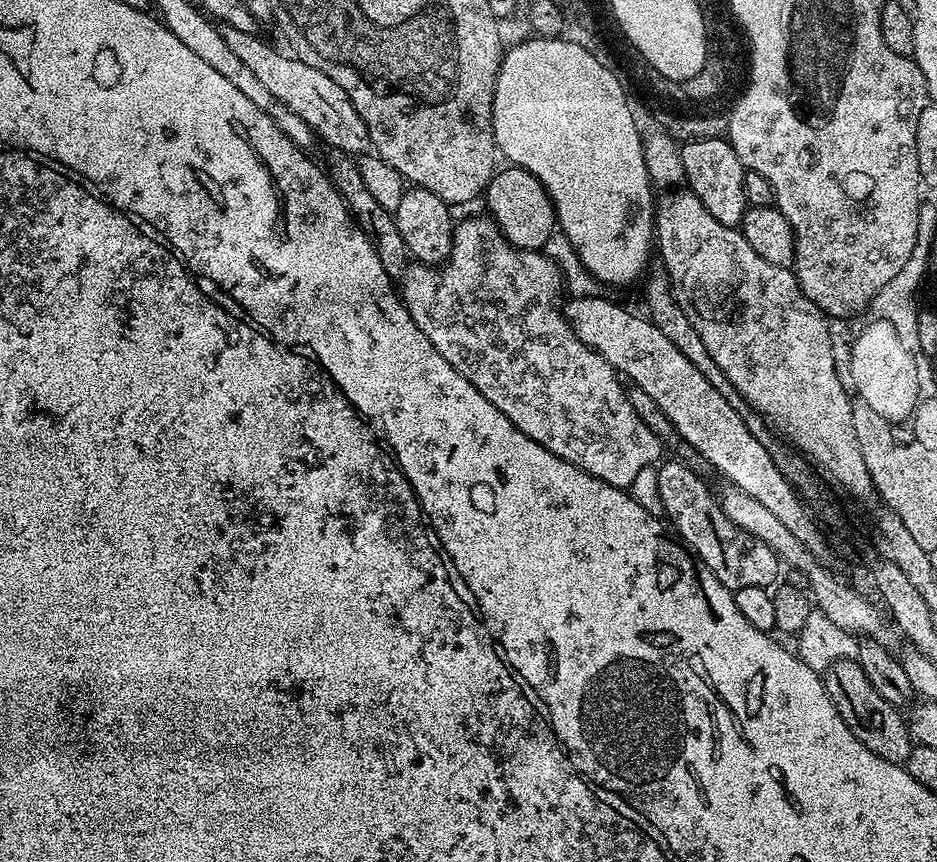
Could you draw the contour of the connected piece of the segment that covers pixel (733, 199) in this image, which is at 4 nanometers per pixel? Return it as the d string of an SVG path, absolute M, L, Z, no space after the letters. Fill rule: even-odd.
M702 138L701 140L685 140L680 144L682 170L688 189L695 194L698 202L710 210L722 226L736 228L744 221L744 213L750 205L746 198L744 185L745 167L743 162L734 154L732 145L724 138Z

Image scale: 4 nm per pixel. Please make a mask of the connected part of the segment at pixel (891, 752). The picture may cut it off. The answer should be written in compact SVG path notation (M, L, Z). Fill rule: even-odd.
M839 660L828 667L822 679L838 714L842 714L842 722L850 726L854 738L866 746L878 758L886 758L886 762L907 765L914 747L914 741L908 730L908 721L902 715L901 709L895 704L886 702L870 686L870 678L866 678L866 670L862 670L859 660Z

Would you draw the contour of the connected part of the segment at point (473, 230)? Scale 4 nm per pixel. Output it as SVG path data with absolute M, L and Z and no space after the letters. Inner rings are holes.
M484 214L472 216L469 220L464 220L461 224L459 221L455 225L452 234L452 253L448 255L448 259L443 264L436 267L419 262L409 263L408 268L404 271L402 283L404 283L404 288L402 284L402 299L406 310L410 314L410 318L414 318L418 330L422 330L422 334L426 334L426 338L430 338L434 350L438 350L438 354L442 354L442 358L446 358L446 362L450 362L450 366L454 366L454 370L458 370L458 374L462 374L462 378L469 380L483 396L490 402L494 402L494 406L498 406L498 410L502 410L502 414L506 414L506 418L510 418L510 422L514 422L514 426L518 426L518 430L522 430L522 434L534 438L534 442L546 446L546 450L550 450L550 454L558 454L558 458L586 470L594 478L615 488L625 490L631 489L634 478L638 478L639 471L653 467L661 459L662 440L635 413L628 401L625 385L620 385L622 383L621 377L597 352L587 348L569 328L568 321L564 319L562 311L562 299L560 300L560 295L565 295L566 292L564 278L560 275L559 266L544 255L543 251L528 252L524 248L514 248L501 234L499 226L491 218Z

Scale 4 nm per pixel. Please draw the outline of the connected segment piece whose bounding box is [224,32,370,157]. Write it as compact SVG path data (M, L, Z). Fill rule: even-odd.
M256 32L224 34L224 37L230 40L230 50L234 50L237 58L242 58L242 63L249 68L250 74L261 80L266 85L266 90L270 90L270 94L274 94L274 98L282 102L282 106L294 110L294 114L298 114L298 118L302 118L306 126L316 131L317 137L323 143L325 140L329 144L327 146L329 149L347 152L354 157L369 151L370 141L366 126L358 110L354 110L354 102L350 102L346 90L342 90L338 82L326 78L322 70L314 70L314 66L306 66L306 62L297 60L295 55L271 48L266 41L259 40Z

